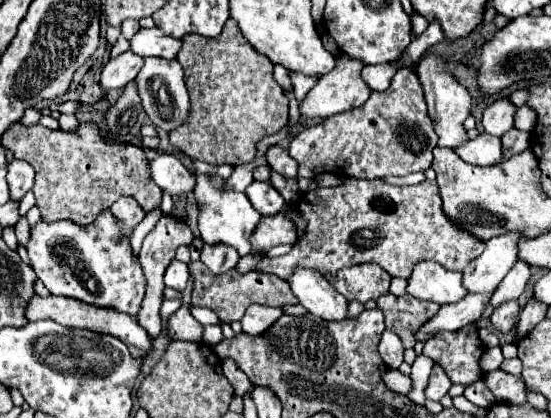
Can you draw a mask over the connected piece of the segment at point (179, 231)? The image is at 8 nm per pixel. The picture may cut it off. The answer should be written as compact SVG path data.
M163 215L161 221L155 225L155 229L145 237L143 241L143 247L139 251L139 261L143 265L143 273L147 277L147 293L145 293L145 299L143 299L143 305L141 305L141 311L137 315L139 323L147 329L147 333L155 339L161 331L161 317L159 317L159 309L161 309L161 301L163 301L163 289L165 289L165 283L163 283L163 273L167 269L167 265L171 263L171 259L175 259L175 251L177 247L181 245L191 245L193 241L193 233L187 225L185 219L181 217L175 217L175 215Z

